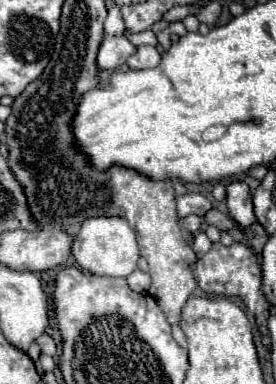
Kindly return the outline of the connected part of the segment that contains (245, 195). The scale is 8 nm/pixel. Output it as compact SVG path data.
M235 181L235 183L227 185L227 209L239 227L247 229L255 223L251 191L245 183Z

